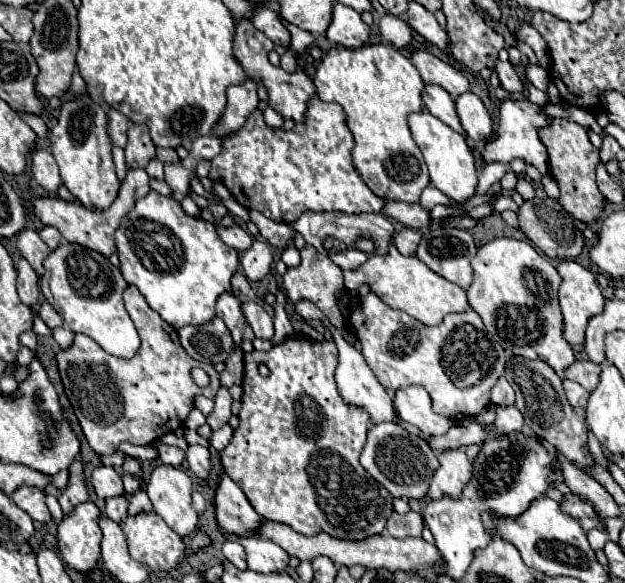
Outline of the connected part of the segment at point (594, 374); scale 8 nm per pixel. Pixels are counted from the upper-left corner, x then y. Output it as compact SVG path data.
M576 361L568 369L564 369L562 379L578 381L582 387L592 391L598 385L598 375L600 375L600 365L592 361Z

